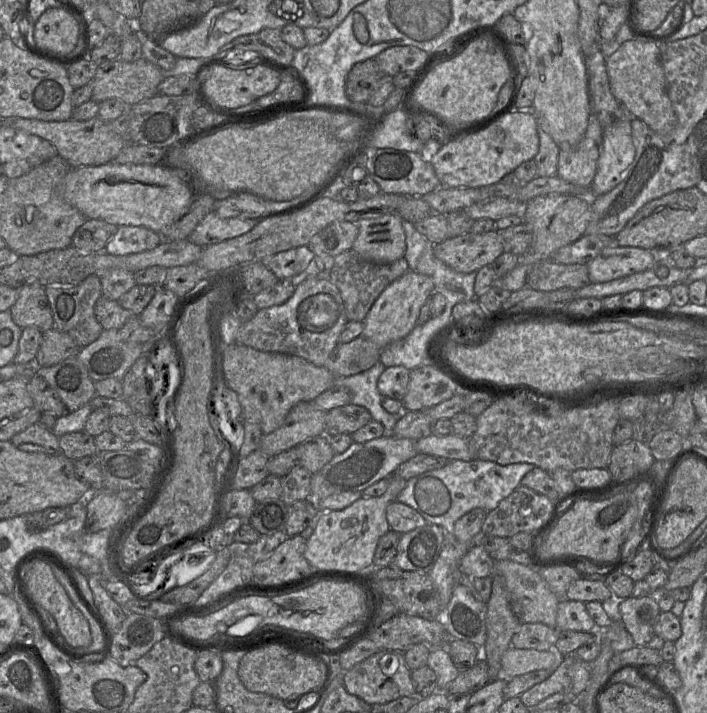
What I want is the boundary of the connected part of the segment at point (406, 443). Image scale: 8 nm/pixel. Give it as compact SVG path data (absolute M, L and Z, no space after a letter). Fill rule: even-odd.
M391 434L367 441L352 443L349 448L335 456L317 473L311 477L311 499L320 501L331 495L345 491L359 491L373 485L383 478L392 476L404 462L418 454L415 441L407 438L397 438Z

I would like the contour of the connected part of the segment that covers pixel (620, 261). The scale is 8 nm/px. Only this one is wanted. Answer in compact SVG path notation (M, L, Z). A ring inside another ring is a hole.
M639 247L604 248L586 264L590 283L609 282L645 271L652 267L657 258L657 252Z

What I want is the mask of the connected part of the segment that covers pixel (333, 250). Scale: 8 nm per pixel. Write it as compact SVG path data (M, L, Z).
M335 221L315 234L308 246L315 254L329 254L335 257L352 249L357 235L357 223Z

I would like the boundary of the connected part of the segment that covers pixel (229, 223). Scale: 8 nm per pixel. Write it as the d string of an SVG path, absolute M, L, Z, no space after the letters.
M212 211L194 228L188 240L207 247L241 236L252 230L257 222L255 219L222 218Z

